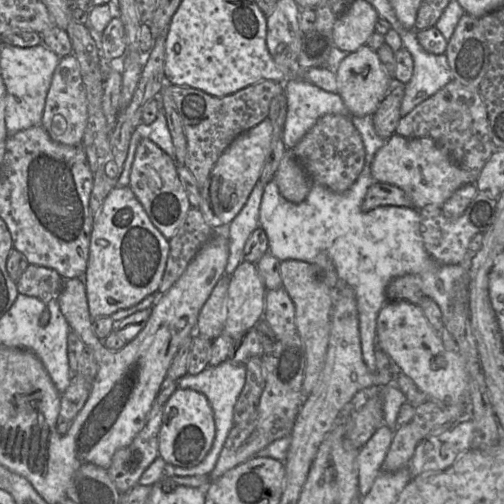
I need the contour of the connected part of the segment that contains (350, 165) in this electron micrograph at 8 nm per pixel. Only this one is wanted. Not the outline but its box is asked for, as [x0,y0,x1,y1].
[291,114,365,193]

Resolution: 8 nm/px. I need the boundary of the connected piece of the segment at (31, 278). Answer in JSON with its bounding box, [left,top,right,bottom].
[16,264,65,301]

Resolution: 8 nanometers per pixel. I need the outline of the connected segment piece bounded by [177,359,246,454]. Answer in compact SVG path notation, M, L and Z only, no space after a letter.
M227 359L217 366L208 366L205 370L196 375L187 374L177 382L178 388L192 389L207 397L213 410L216 427L216 435L212 446L217 445L218 454L220 454L227 436L234 426L234 407L245 385L245 381L246 368L244 363Z

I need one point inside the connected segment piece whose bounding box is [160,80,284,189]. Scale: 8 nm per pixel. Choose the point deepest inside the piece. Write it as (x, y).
(210, 124)

